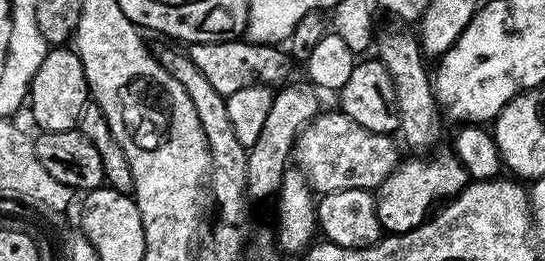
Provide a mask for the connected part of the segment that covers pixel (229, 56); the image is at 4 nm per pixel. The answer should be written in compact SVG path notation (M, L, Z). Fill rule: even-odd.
M233 40L230 42L193 42L187 47L186 53L194 65L198 67L202 76L218 88L218 92L225 96L234 92L242 92L242 88L251 86L270 86L280 88L293 77L293 59L289 57L279 45L250 42L247 40Z

